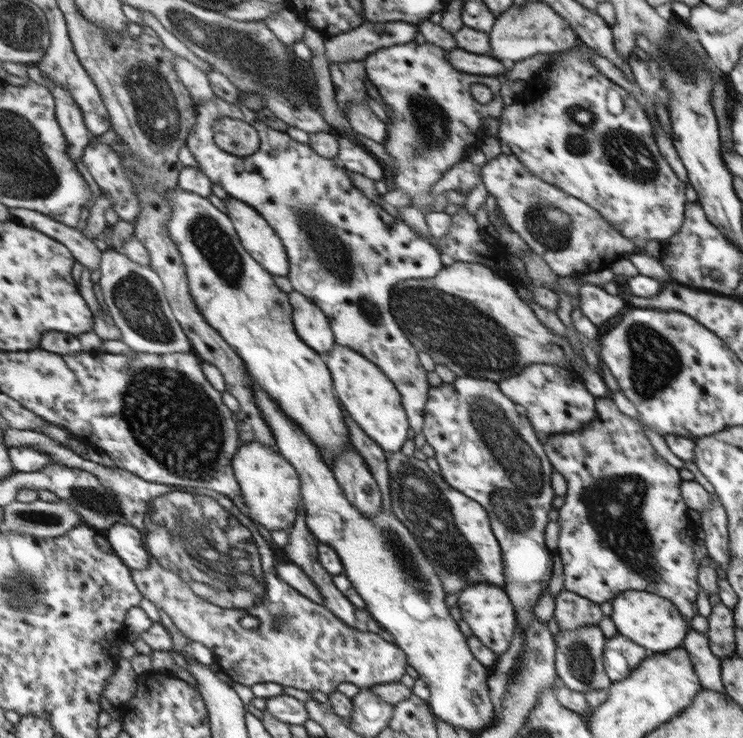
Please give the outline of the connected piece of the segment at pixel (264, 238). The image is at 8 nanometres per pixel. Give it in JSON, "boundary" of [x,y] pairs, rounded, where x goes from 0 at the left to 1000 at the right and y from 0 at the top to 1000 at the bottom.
{"boundary":[[[308,267],[301,271],[306,289],[316,301],[328,335],[367,374],[388,374],[390,350],[380,322],[334,276]]]}

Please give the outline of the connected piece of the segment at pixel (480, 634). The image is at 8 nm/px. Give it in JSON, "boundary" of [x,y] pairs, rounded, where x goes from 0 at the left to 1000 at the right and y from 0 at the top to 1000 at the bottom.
{"boundary":[[[641,791],[641,794],[629,794],[618,805],[615,822],[619,825],[622,839],[635,854],[635,859],[649,869],[670,889],[678,886],[692,864],[692,848],[694,848],[694,837],[692,837],[692,827],[686,818],[686,810],[682,802],[668,794],[657,794],[657,791]]]}

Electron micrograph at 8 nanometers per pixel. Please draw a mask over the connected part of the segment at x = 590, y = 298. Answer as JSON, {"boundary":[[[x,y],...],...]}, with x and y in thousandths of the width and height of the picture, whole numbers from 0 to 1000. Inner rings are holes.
{"boundary":[[[795,383],[782,385],[774,415],[805,443],[821,431],[832,428],[840,417],[840,407],[813,396],[810,390]]]}

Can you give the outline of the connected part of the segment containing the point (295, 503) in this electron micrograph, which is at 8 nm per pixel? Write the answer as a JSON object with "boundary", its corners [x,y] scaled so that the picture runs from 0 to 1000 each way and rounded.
{"boundary":[[[328,600],[314,621],[314,640],[324,656],[324,672],[334,686],[335,701],[363,718],[385,718],[400,705],[402,686],[409,683],[405,650],[393,627],[358,602]]]}

